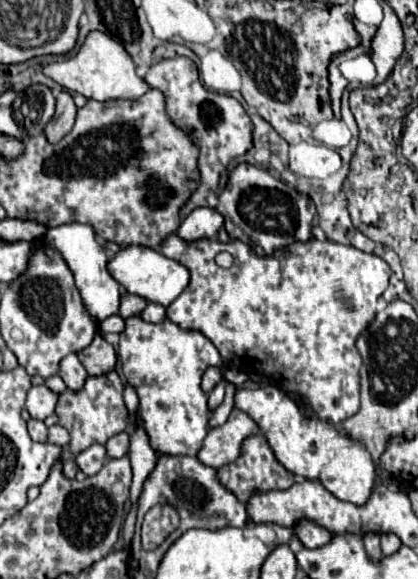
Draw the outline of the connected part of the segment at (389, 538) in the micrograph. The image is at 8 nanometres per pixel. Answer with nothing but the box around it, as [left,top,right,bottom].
[381,533,401,555]

